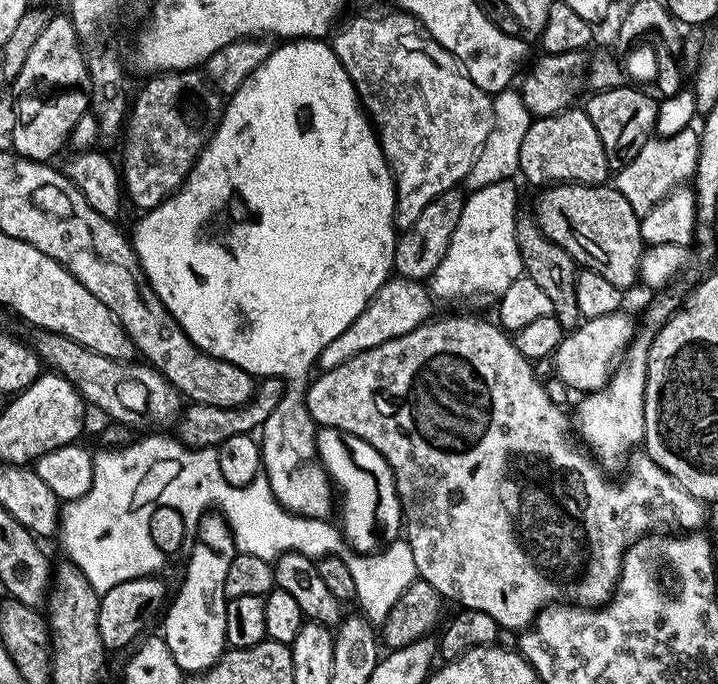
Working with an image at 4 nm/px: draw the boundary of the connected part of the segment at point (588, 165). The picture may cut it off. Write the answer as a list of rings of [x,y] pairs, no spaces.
[[[573,106],[553,116],[533,119],[522,141],[519,175],[539,186],[609,183],[606,150],[602,150],[602,138],[598,138],[587,111]]]

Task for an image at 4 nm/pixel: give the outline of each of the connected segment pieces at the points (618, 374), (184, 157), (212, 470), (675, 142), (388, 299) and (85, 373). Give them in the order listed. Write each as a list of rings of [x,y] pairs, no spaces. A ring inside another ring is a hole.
[[[637,331],[633,335],[632,343],[628,345],[626,358],[617,364],[607,384],[598,392],[587,393],[581,399],[584,401],[576,408],[576,416],[574,412],[575,435],[582,441],[583,447],[595,457],[600,467],[612,474],[619,473],[625,467],[630,453],[644,443],[644,391],[652,337],[651,331]]]
[[[185,70],[182,72],[161,72],[153,75],[140,88],[140,93],[135,93],[134,99],[130,104],[130,115],[126,120],[126,131],[122,136],[122,144],[124,140],[124,168],[122,164],[122,188],[128,196],[132,199],[132,204],[139,210],[147,210],[149,208],[157,208],[163,200],[168,199],[181,188],[184,184],[184,179],[190,174],[190,170],[196,165],[196,159],[200,157],[200,151],[210,142],[210,138],[215,134],[217,126],[220,125],[220,117],[222,115],[222,96],[221,93],[217,92],[211,84],[208,83],[207,79],[199,71],[196,70]]]
[[[148,434],[148,435],[152,435],[152,436],[146,437],[145,440],[137,440],[136,438],[136,439],[133,439],[129,443],[125,443],[123,446],[117,447],[115,450],[106,450],[110,452],[99,453],[97,451],[95,453],[94,463],[92,465],[92,485],[90,486],[90,490],[86,490],[86,494],[82,494],[82,498],[78,498],[77,500],[67,501],[67,503],[65,503],[62,508],[62,527],[59,529],[59,532],[58,532],[58,541],[60,540],[61,546],[64,547],[65,554],[68,555],[65,557],[67,557],[67,559],[70,561],[70,563],[72,563],[72,565],[74,565],[75,568],[77,568],[78,570],[82,570],[82,574],[86,578],[86,582],[94,589],[96,593],[103,594],[105,592],[109,592],[111,588],[113,588],[114,586],[118,586],[122,582],[126,582],[127,580],[133,580],[134,578],[142,578],[145,574],[151,573],[153,570],[156,570],[156,567],[158,567],[159,564],[163,562],[163,560],[166,560],[165,553],[160,552],[158,550],[158,546],[154,546],[154,538],[150,538],[150,514],[152,513],[152,509],[157,508],[158,506],[170,506],[174,510],[178,510],[182,514],[182,518],[184,519],[185,529],[194,530],[197,528],[197,526],[200,525],[200,517],[205,515],[205,513],[207,513],[209,509],[211,509],[208,507],[210,507],[211,504],[213,504],[214,507],[220,508],[221,513],[219,512],[219,515],[222,517],[222,520],[223,520],[222,515],[224,515],[225,522],[228,523],[230,527],[232,527],[232,540],[234,543],[237,544],[235,547],[239,549],[239,551],[245,552],[246,554],[258,554],[258,558],[262,558],[263,560],[267,560],[269,562],[275,562],[276,559],[278,559],[278,557],[280,557],[281,554],[284,552],[297,552],[298,554],[302,554],[303,556],[311,556],[313,558],[323,558],[326,556],[340,556],[341,555],[342,550],[340,550],[340,544],[342,548],[342,536],[341,536],[341,533],[338,531],[337,525],[335,523],[333,523],[334,525],[332,525],[332,522],[329,522],[327,519],[315,520],[314,517],[298,516],[293,512],[289,512],[287,509],[285,509],[284,507],[282,507],[282,505],[279,504],[278,498],[274,496],[274,492],[272,491],[271,487],[269,486],[267,482],[247,484],[246,486],[242,486],[241,488],[235,488],[234,486],[230,486],[230,482],[226,482],[226,478],[222,478],[222,474],[218,470],[218,454],[216,453],[215,447],[188,448],[186,445],[180,443],[177,439],[171,438],[171,440],[167,440],[167,438],[164,437],[164,434]]]
[[[695,127],[683,128],[678,134],[653,136],[649,139],[633,162],[620,168],[614,176],[614,187],[641,217],[679,187],[689,183],[696,174],[700,157],[700,135]]]
[[[390,278],[374,294],[374,298],[368,300],[368,305],[326,346],[326,350],[318,353],[318,368],[320,372],[334,370],[342,362],[354,358],[354,354],[362,354],[374,346],[382,346],[382,342],[390,342],[390,338],[398,338],[402,334],[410,334],[420,324],[427,324],[433,315],[432,304],[433,297],[429,289],[419,280],[402,280],[399,278]]]
[[[57,332],[35,333],[34,347],[37,356],[58,376],[65,376],[80,392],[89,405],[109,416],[109,421],[125,425],[129,429],[148,428],[164,430],[167,424],[177,423],[182,412],[182,397],[175,386],[147,362],[106,358],[78,342]]]

